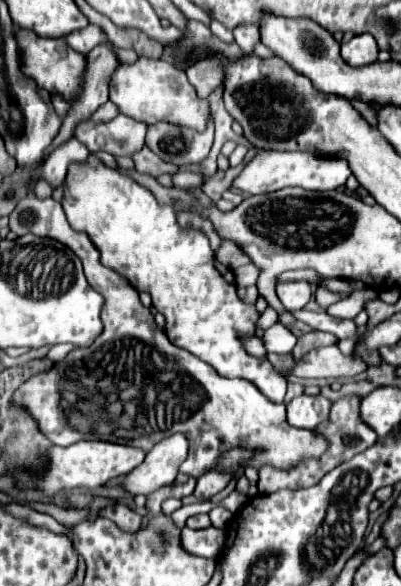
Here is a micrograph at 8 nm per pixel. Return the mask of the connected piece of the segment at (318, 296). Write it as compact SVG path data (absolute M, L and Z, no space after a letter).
M319 286L317 292L315 292L315 300L317 300L317 304L319 304L321 308L327 308L327 306L339 302L339 300L341 300L341 294L333 294L331 290L325 290L323 286Z

